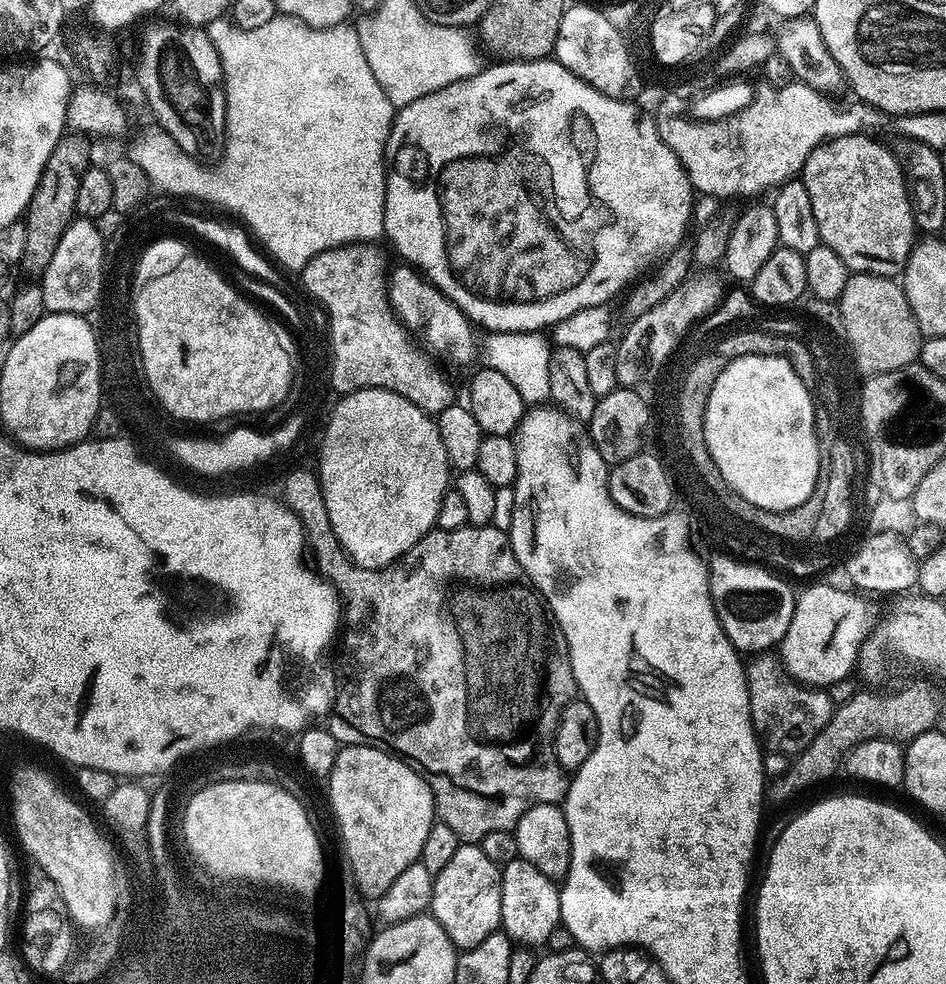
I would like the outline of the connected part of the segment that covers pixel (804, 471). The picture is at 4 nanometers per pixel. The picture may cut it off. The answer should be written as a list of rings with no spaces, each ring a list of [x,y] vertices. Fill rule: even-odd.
[[[744,355],[737,356],[724,365],[722,374],[714,382],[712,400],[708,405],[708,440],[706,447],[710,450],[710,458],[714,458],[714,466],[722,474],[724,481],[736,491],[739,496],[746,498],[754,506],[762,506],[762,510],[774,510],[775,512],[788,512],[791,508],[802,506],[806,498],[810,498],[814,490],[815,479],[819,470],[819,438],[816,437],[815,410],[813,408],[812,393],[810,388],[803,384],[801,378],[792,369],[791,362],[782,356],[774,355]]]

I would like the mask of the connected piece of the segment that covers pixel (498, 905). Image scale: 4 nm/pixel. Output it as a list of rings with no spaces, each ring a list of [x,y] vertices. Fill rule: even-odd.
[[[461,843],[458,854],[450,858],[441,872],[435,873],[432,881],[430,914],[446,930],[457,949],[463,950],[486,942],[490,934],[501,927],[502,914],[501,865],[490,862],[479,843]]]

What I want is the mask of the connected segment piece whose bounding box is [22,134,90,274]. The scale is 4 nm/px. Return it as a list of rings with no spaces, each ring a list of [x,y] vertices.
[[[80,134],[65,135],[54,146],[54,154],[46,162],[42,178],[34,190],[34,198],[30,198],[28,210],[23,217],[26,226],[26,254],[22,261],[30,272],[42,274],[46,266],[50,266],[50,258],[54,258],[54,250],[58,250],[58,242],[76,216],[76,203],[78,202],[78,182],[80,175],[90,166],[88,148],[85,137]]]

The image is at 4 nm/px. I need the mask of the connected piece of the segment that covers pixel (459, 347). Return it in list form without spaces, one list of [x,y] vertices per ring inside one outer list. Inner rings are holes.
[[[400,266],[387,273],[386,293],[392,307],[392,315],[417,341],[421,340],[432,352],[437,352],[452,368],[464,368],[472,364],[482,352],[482,344],[476,341],[477,325],[473,324],[460,307],[449,300],[431,280],[411,266]]]

